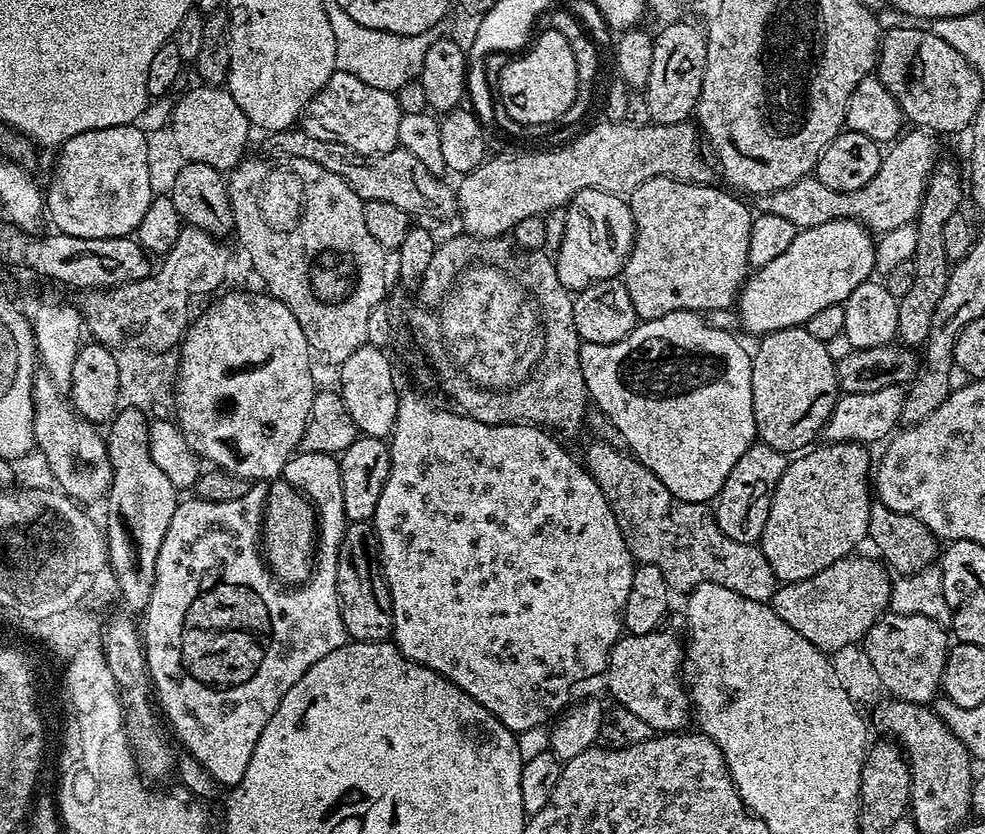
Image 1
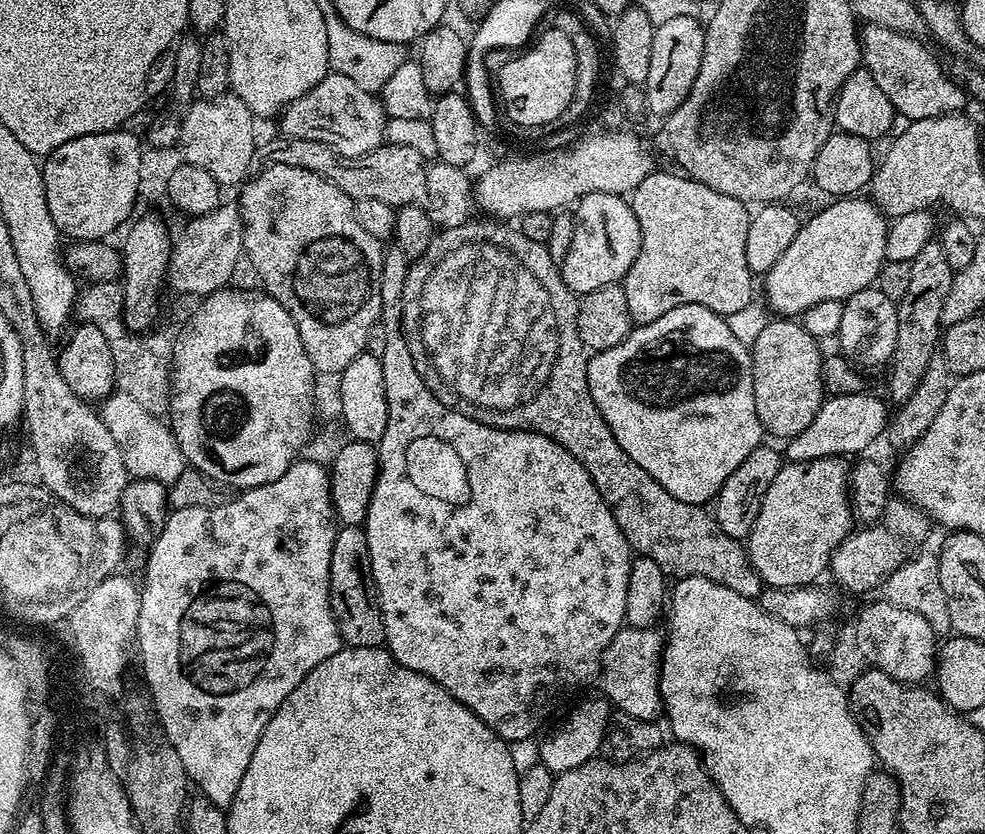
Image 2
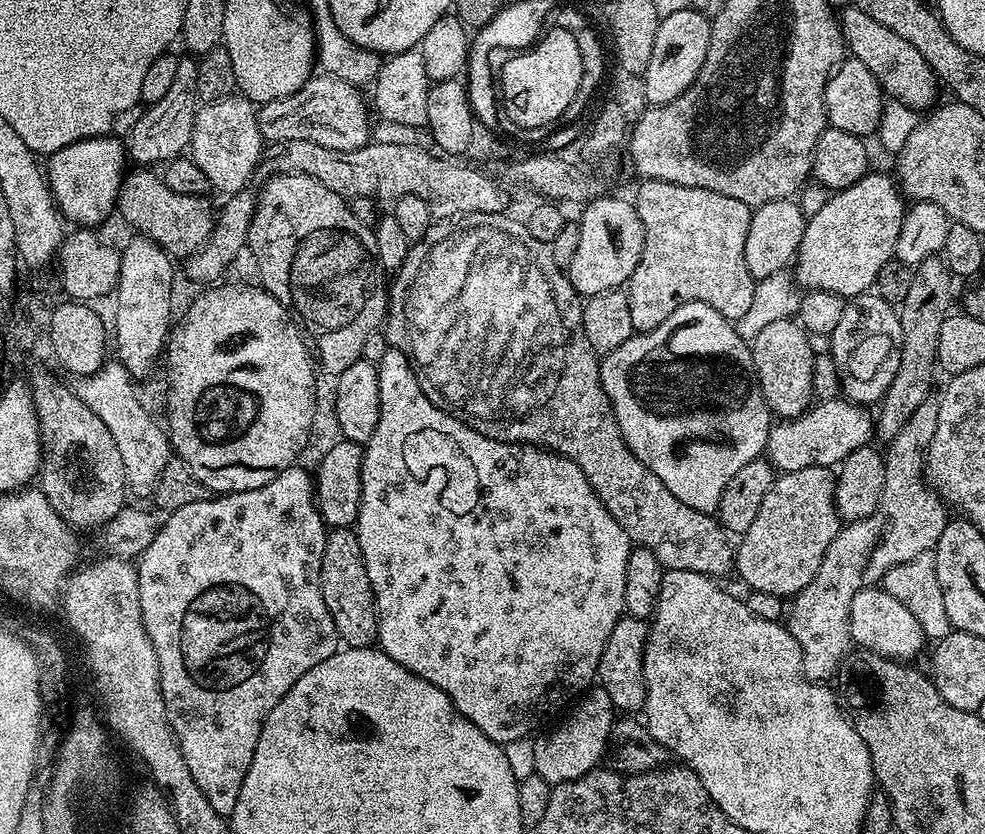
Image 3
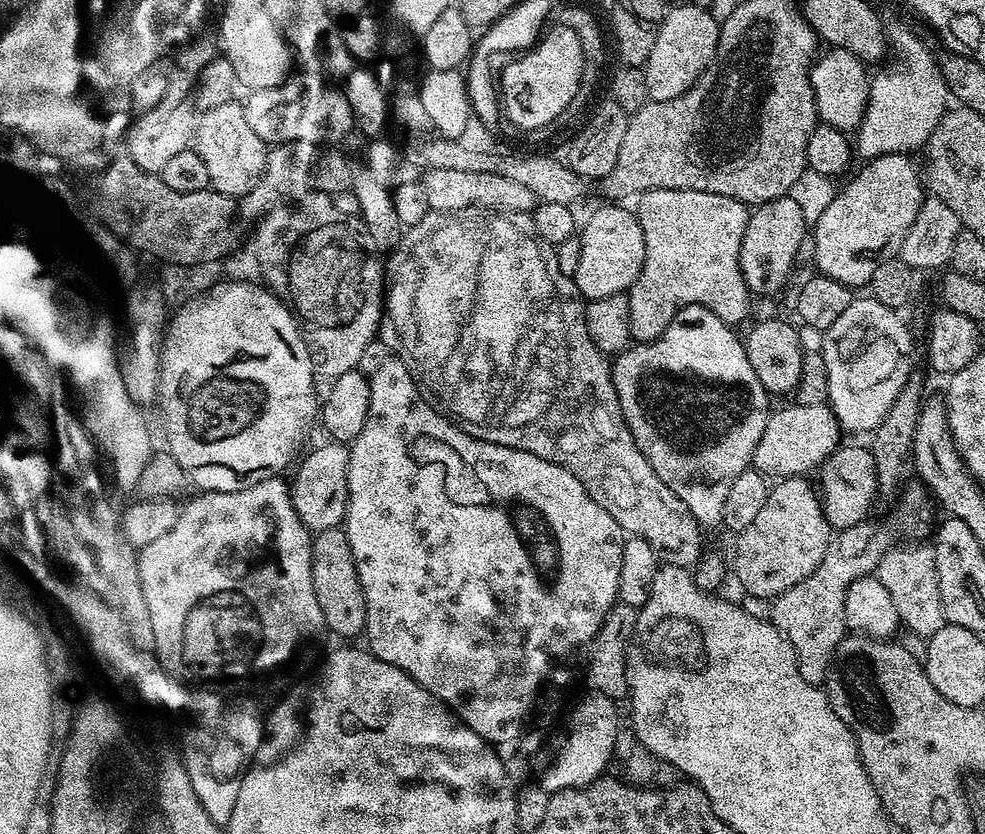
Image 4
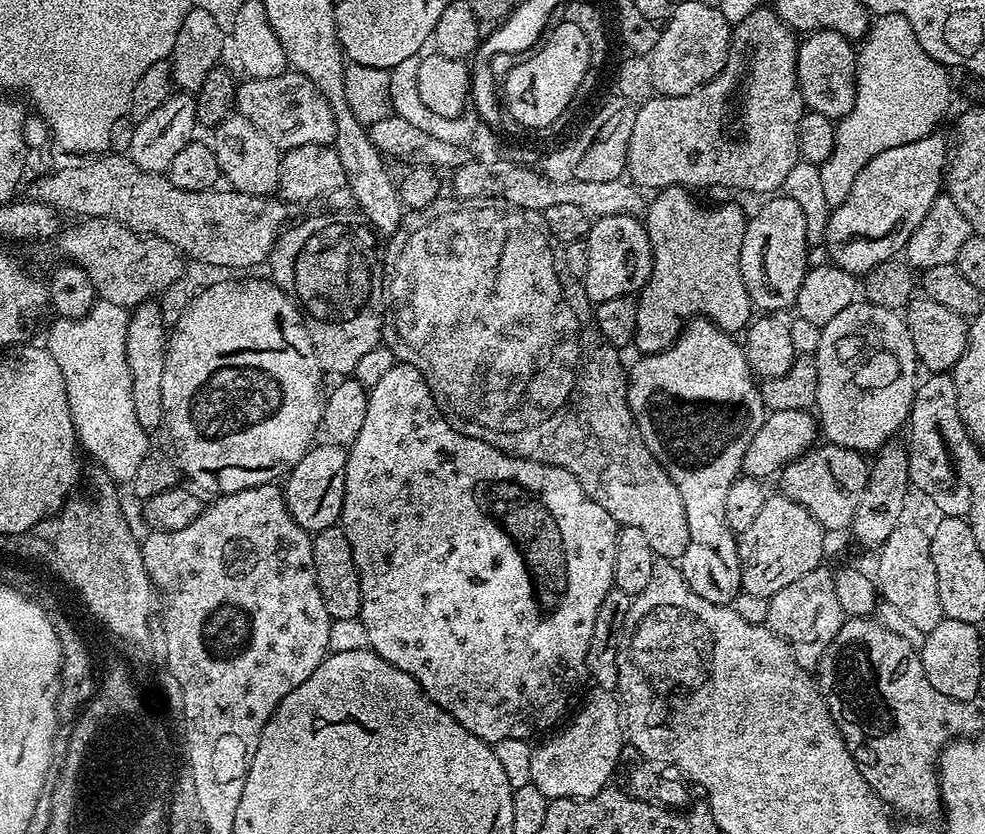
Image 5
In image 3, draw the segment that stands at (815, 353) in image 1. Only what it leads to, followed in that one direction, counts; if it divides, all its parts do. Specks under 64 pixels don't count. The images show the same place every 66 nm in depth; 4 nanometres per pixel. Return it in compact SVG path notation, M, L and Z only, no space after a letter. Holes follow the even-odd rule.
M792 318L764 327L750 342L756 380L760 384L760 393L764 395L764 401L768 404L768 411L773 417L792 420L795 416L807 412L813 403L812 379L816 356L814 351L812 352L811 342L813 343L809 333Z

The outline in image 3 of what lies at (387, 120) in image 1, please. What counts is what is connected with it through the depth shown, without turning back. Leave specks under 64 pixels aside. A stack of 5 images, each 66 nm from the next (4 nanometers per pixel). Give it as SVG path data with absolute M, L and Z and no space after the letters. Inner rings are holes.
M327 74L313 75L312 79L304 83L294 94L286 98L278 98L269 104L259 105L260 132L263 139L272 144L285 144L291 140L309 140L318 142L318 146L326 146L330 150L353 152L370 140L370 121L368 122L370 108L368 104L364 105L360 94L362 94L361 89L351 85L350 82L344 82L340 78Z

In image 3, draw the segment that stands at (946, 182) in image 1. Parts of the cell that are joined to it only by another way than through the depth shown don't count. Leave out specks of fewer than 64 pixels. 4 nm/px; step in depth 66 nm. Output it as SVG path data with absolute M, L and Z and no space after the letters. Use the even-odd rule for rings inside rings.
M931 256L921 264L915 265L910 291L898 305L901 320L898 370L884 396L878 401L880 413L877 411L874 416L874 436L877 441L893 440L898 430L906 426L910 414L914 414L914 410L918 410L918 406L933 395L932 379L935 378L936 372L938 373L938 333L942 330L944 319L953 311L952 283L952 271L946 267L940 256Z

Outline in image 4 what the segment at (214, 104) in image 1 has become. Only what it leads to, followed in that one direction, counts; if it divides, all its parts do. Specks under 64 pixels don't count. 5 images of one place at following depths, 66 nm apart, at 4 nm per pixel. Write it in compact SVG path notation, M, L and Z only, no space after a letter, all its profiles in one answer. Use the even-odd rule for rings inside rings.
M236 100L201 115L193 147L206 163L211 187L233 198L249 193L267 171L268 145L250 126L243 103Z

